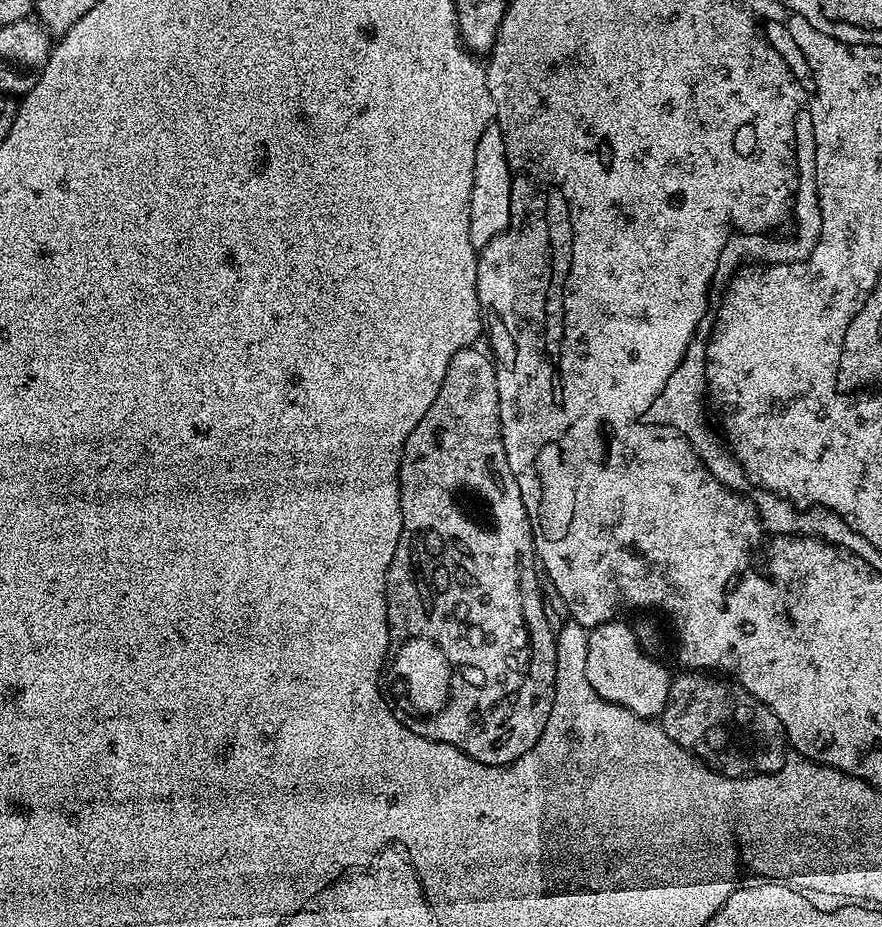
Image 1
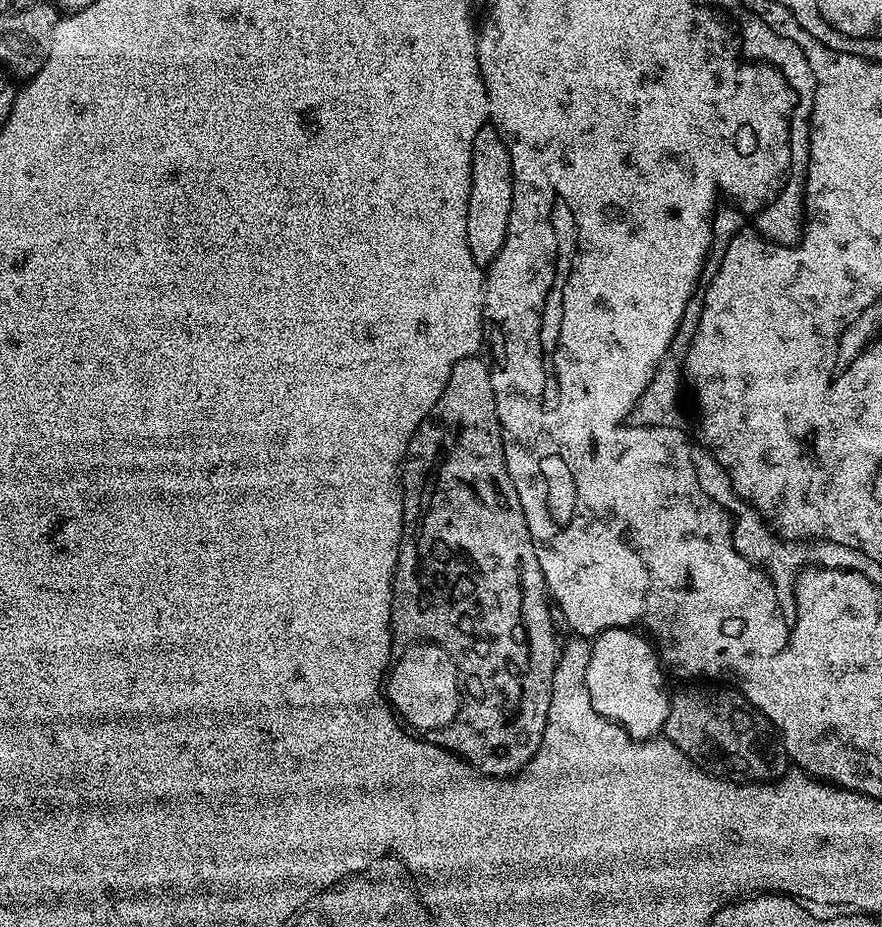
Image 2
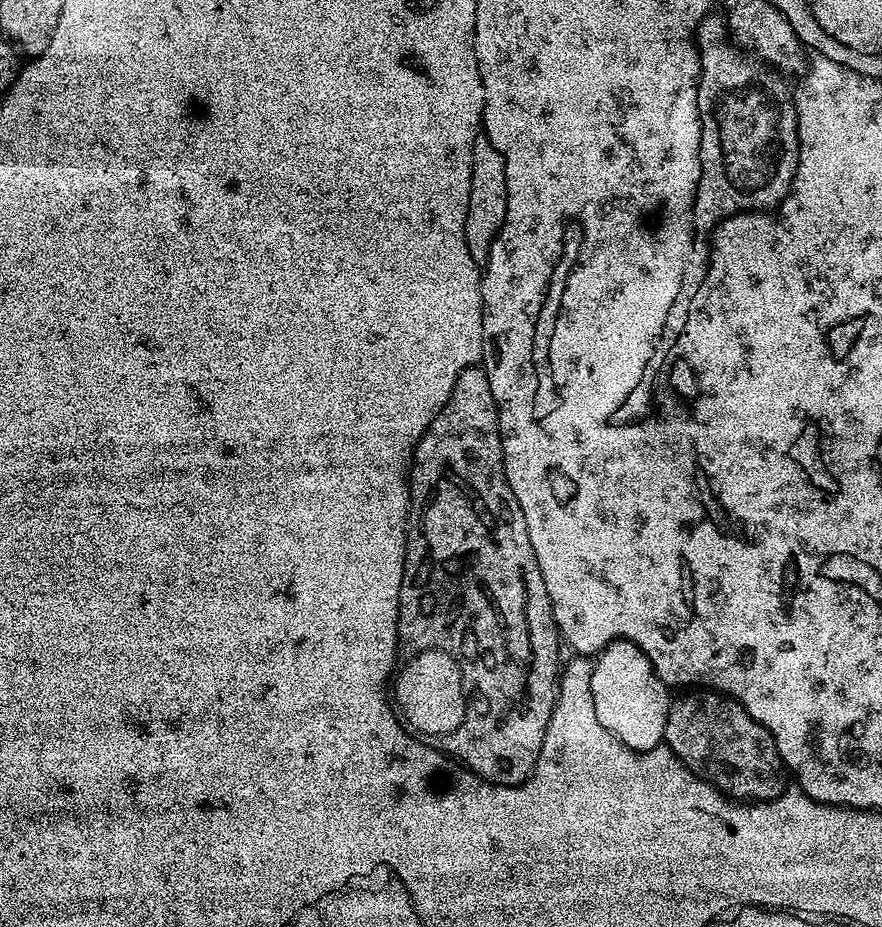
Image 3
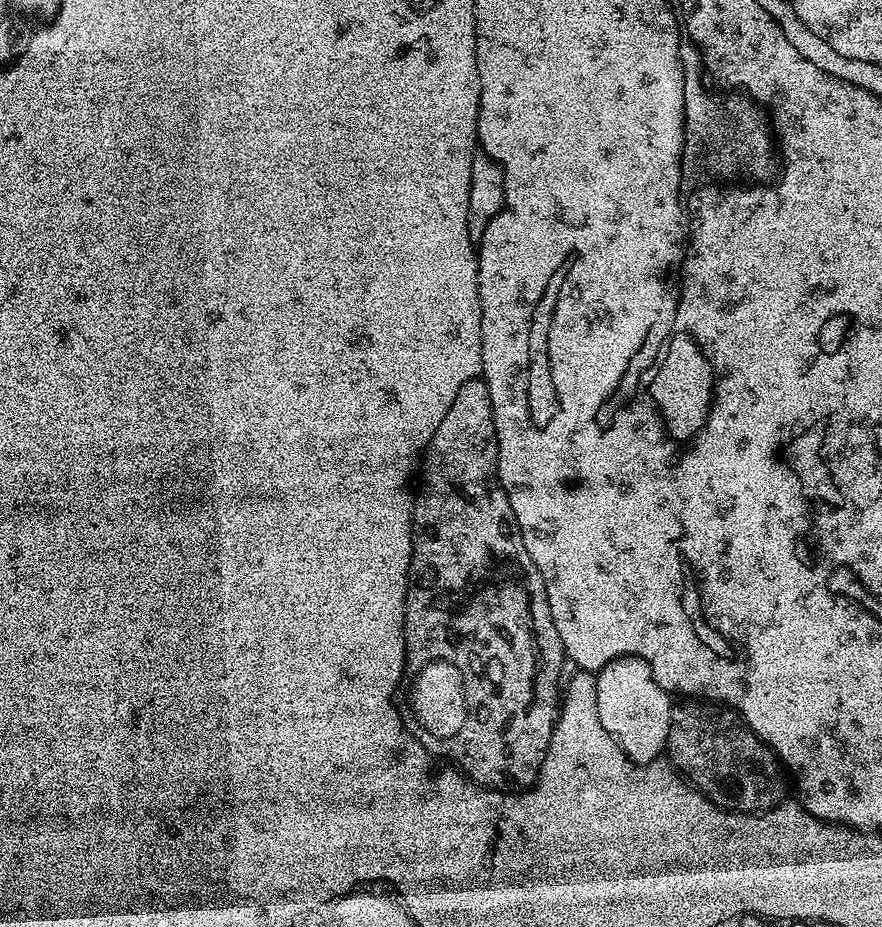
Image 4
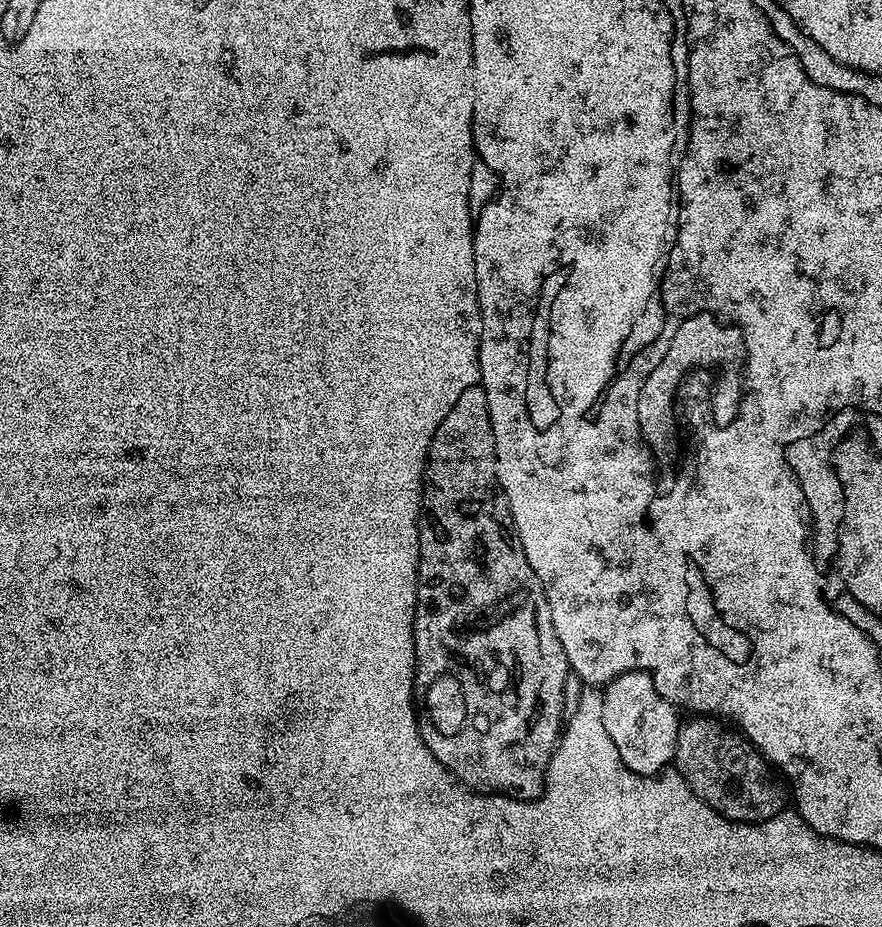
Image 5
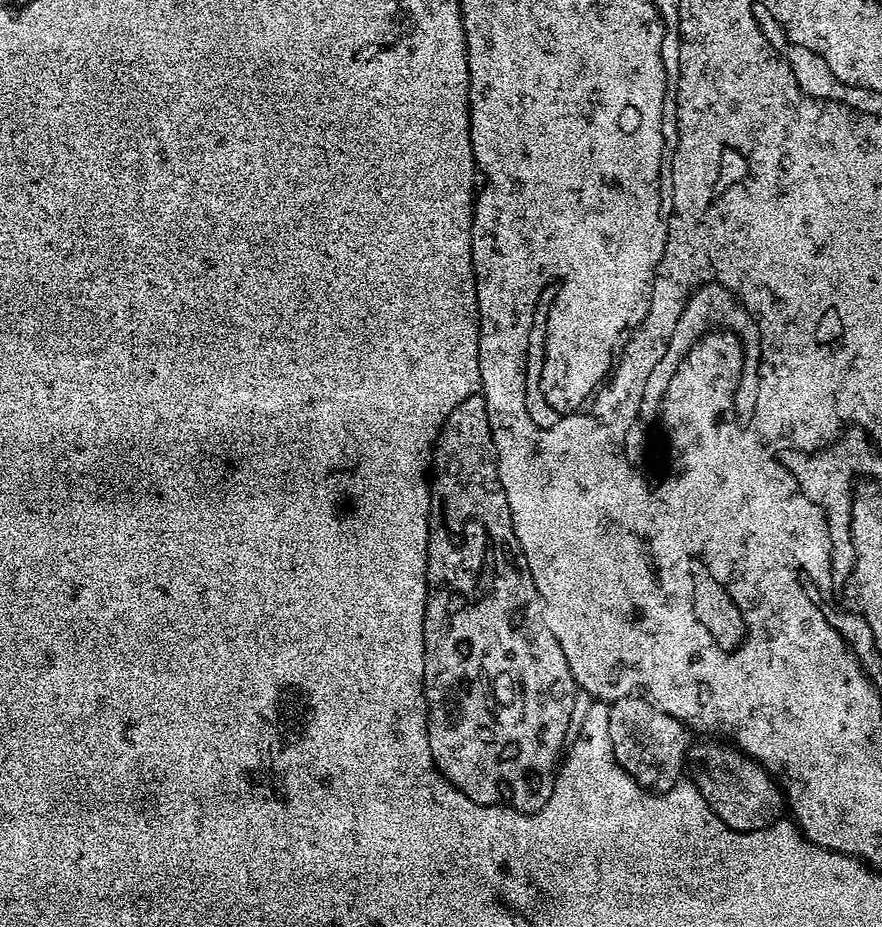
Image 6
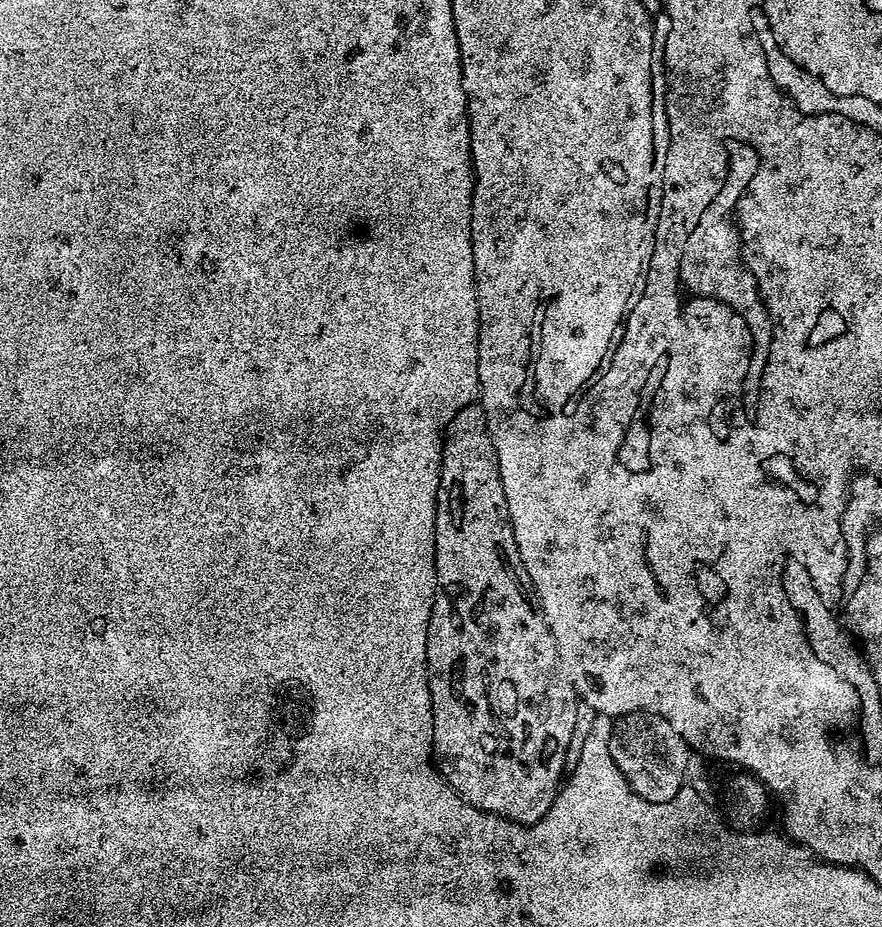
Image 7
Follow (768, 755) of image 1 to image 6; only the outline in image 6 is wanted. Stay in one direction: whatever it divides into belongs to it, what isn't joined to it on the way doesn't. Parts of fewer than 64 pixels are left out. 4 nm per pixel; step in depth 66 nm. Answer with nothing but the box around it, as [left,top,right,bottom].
[690,738,786,832]

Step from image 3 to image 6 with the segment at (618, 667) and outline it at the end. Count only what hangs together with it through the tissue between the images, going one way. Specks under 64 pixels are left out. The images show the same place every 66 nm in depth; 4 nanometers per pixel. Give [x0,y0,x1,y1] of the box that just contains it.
[608,694,690,792]

